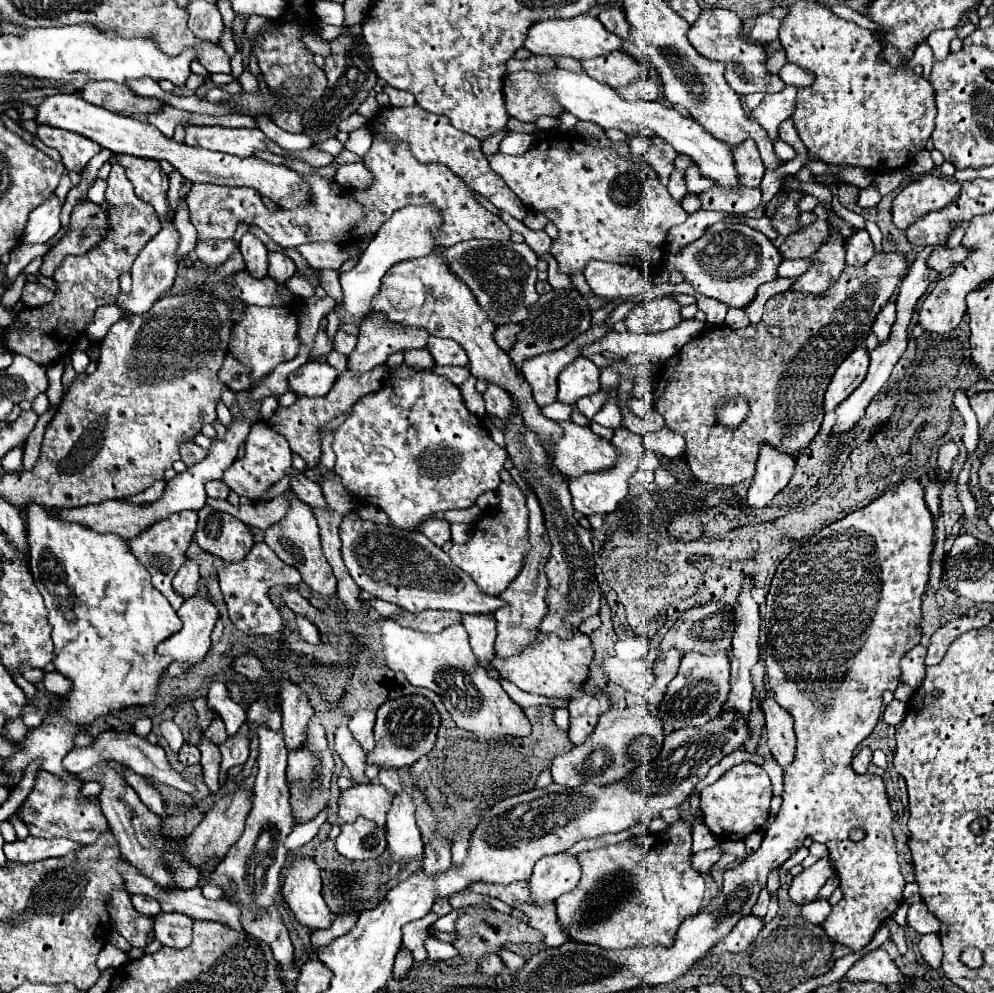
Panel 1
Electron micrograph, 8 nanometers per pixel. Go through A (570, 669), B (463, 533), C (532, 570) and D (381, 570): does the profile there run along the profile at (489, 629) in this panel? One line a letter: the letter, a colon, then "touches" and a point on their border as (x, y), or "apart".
A: touches (487, 659)
B: apart
C: touches (496, 631)
D: touches (478, 613)

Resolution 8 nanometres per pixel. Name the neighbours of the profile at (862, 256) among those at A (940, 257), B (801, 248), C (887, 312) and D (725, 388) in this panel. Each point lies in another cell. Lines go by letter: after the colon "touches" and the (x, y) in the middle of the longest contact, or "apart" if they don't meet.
A: apart
B: apart
C: apart
D: touches (860, 265)

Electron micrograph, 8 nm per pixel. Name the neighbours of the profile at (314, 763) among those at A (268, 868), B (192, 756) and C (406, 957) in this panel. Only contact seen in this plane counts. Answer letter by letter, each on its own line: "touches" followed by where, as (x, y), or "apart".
A: touches (289, 788)
B: apart
C: apart

